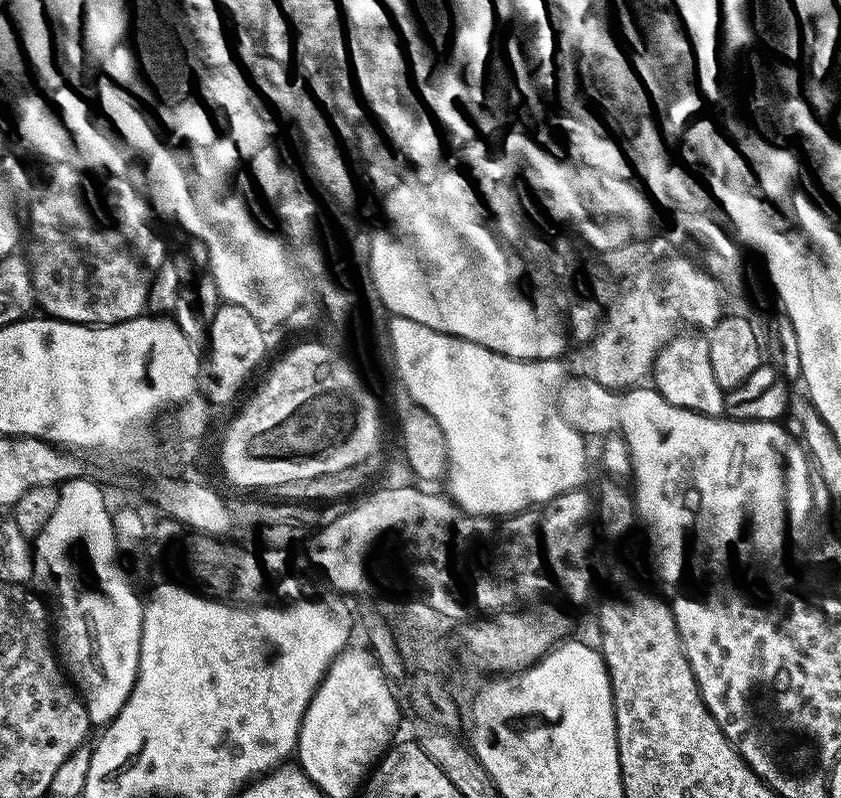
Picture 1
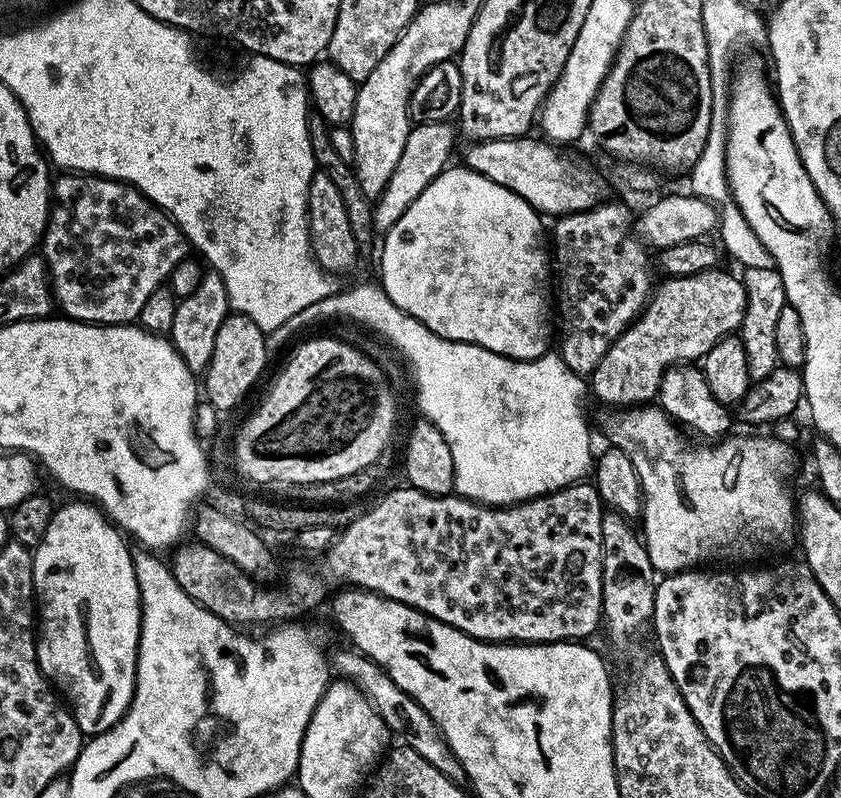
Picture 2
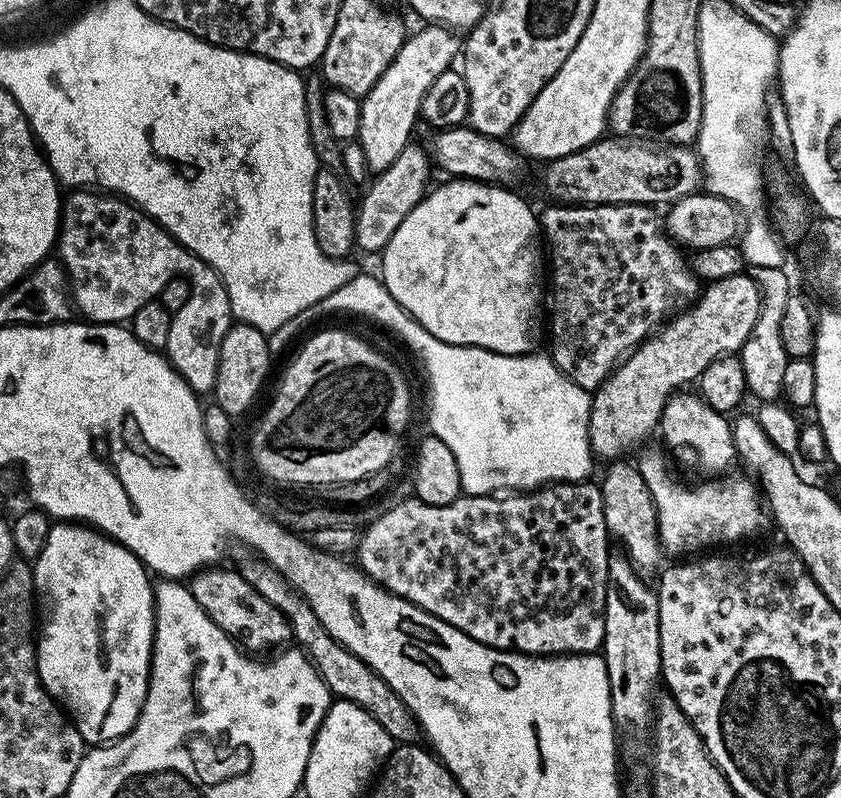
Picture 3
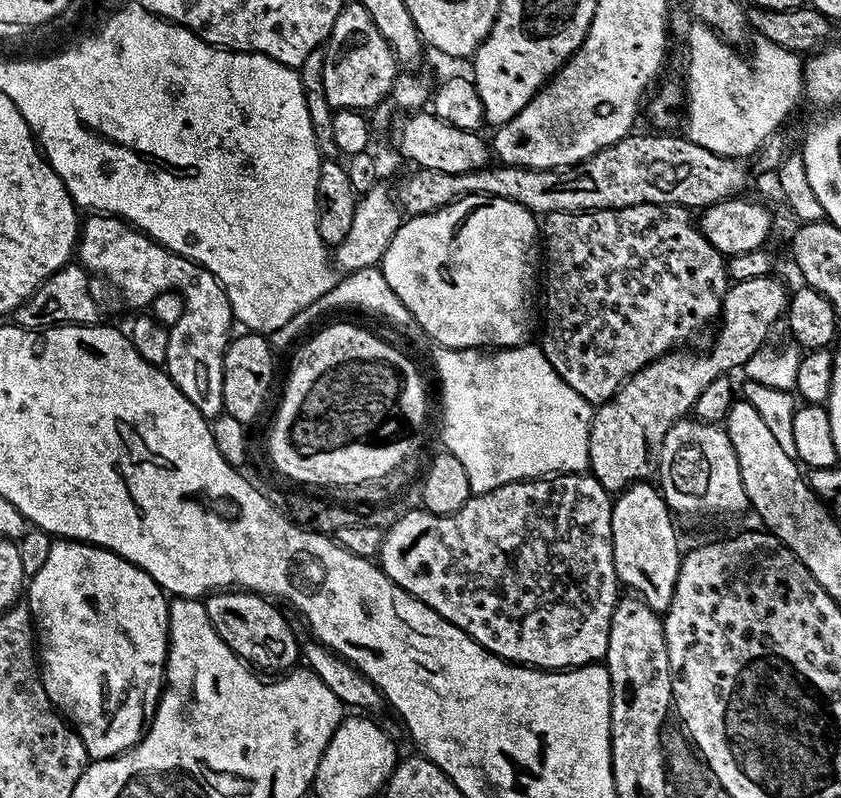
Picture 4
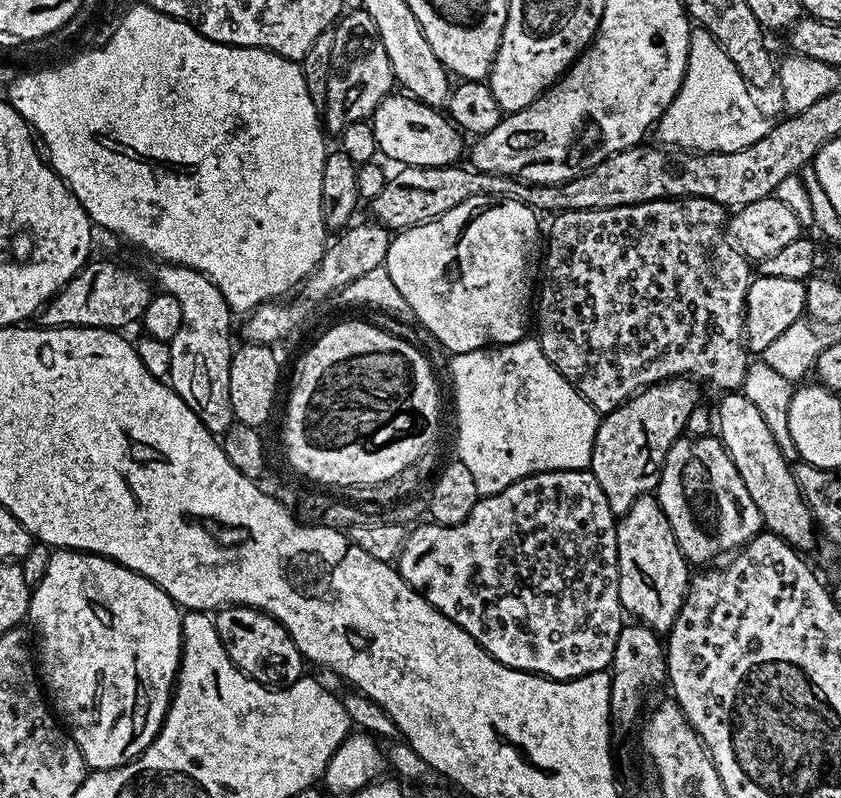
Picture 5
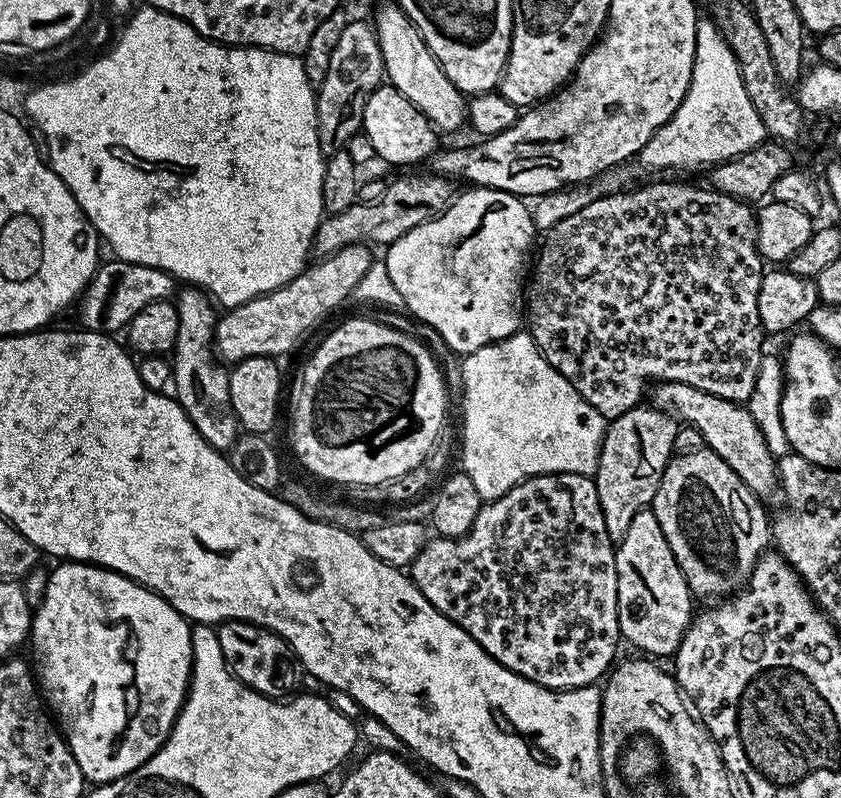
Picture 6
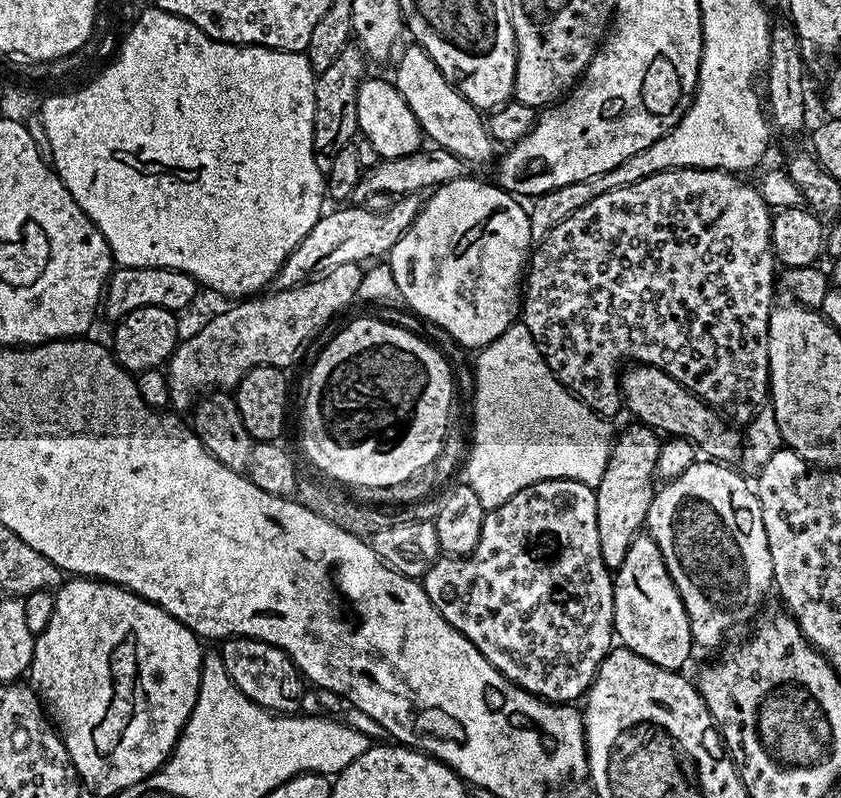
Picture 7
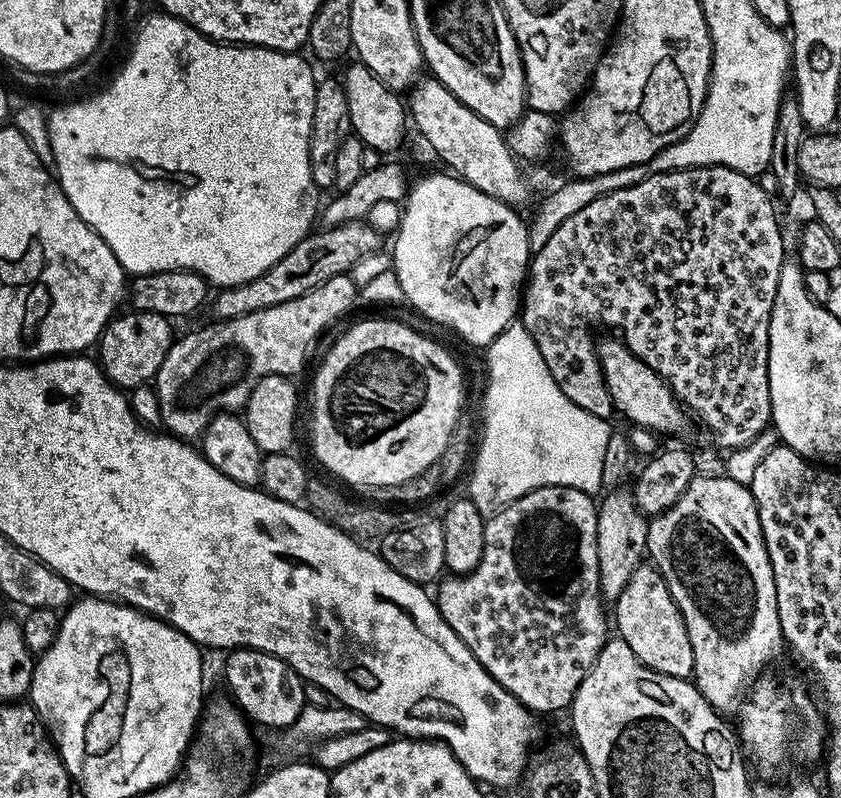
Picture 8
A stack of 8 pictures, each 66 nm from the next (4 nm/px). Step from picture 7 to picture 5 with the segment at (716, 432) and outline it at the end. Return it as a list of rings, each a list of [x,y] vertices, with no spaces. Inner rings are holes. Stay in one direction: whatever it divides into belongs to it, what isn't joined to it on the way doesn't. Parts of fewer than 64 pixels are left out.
[[[732,390],[721,396],[724,397],[721,398],[720,405],[714,408],[718,439],[728,451],[728,457],[734,462],[746,490],[750,490],[750,498],[754,498],[754,506],[758,506],[763,527],[775,536],[781,536],[797,550],[814,547],[816,536],[818,540],[818,525],[812,509],[800,493],[795,471],[779,449],[766,419],[762,418],[761,411],[753,402],[739,391]]]

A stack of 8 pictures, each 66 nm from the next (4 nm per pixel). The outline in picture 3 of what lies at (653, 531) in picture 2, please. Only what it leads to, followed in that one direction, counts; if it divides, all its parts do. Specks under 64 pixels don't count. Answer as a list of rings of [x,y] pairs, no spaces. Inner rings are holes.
[[[652,448],[649,452],[643,452],[639,453],[638,467],[654,498],[660,545],[667,555],[669,552],[672,558],[680,558],[685,554],[700,554],[705,551],[704,544],[712,544],[715,540],[732,544],[735,540],[754,535],[763,526],[765,513],[762,511],[762,500],[757,485],[751,479],[748,481],[744,476],[728,474],[711,482],[696,482],[693,488],[687,488],[672,477],[663,451],[660,453]]]

